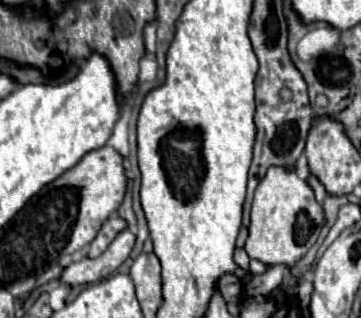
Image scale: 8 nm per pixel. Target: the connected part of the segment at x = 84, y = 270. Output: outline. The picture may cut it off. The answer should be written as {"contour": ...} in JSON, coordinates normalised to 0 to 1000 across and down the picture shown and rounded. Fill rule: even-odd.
{"contour":[[[341,720],[274,808],[263,814],[230,808],[224,821],[180,840],[169,884],[197,903],[280,884],[324,852],[324,840],[357,808],[368,770],[374,770],[374,739],[357,720]]]}

